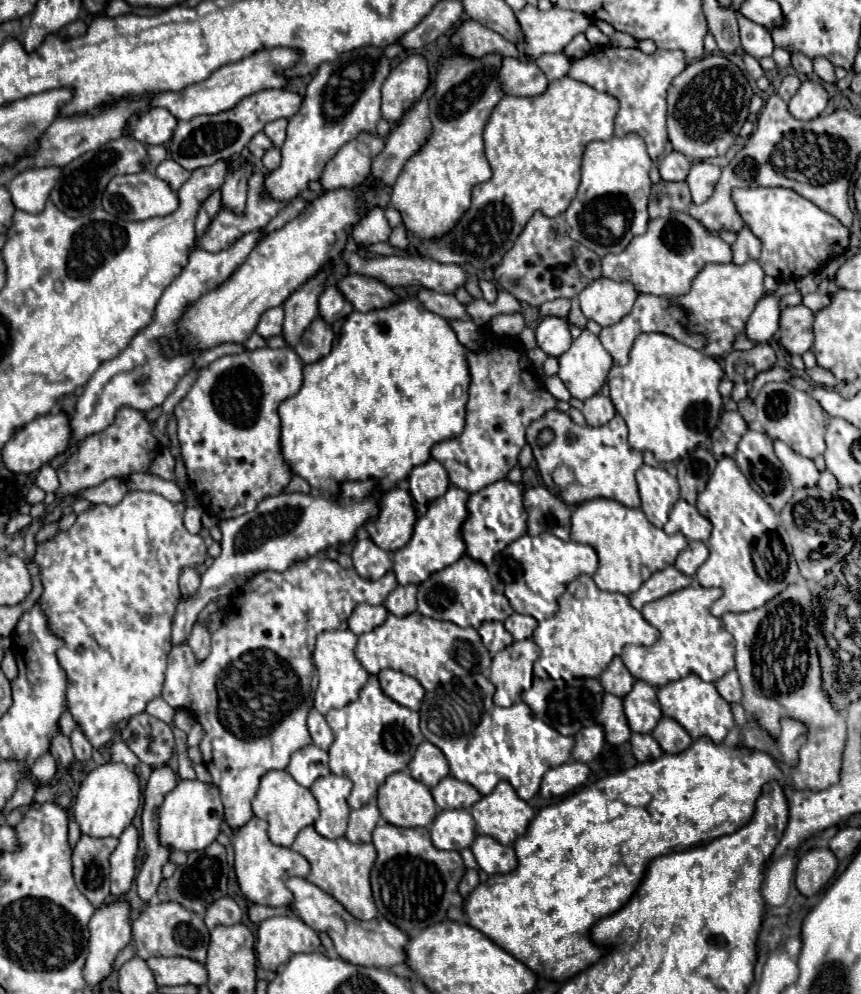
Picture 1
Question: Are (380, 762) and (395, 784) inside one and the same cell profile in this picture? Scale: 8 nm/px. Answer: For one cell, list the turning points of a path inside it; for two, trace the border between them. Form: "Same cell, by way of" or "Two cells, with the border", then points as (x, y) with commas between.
Two cells, with the border (376, 801), (378, 789), (384, 784), (384, 781), (390, 775), (393, 775), (394, 773), (399, 773), (400, 771), (408, 771)

